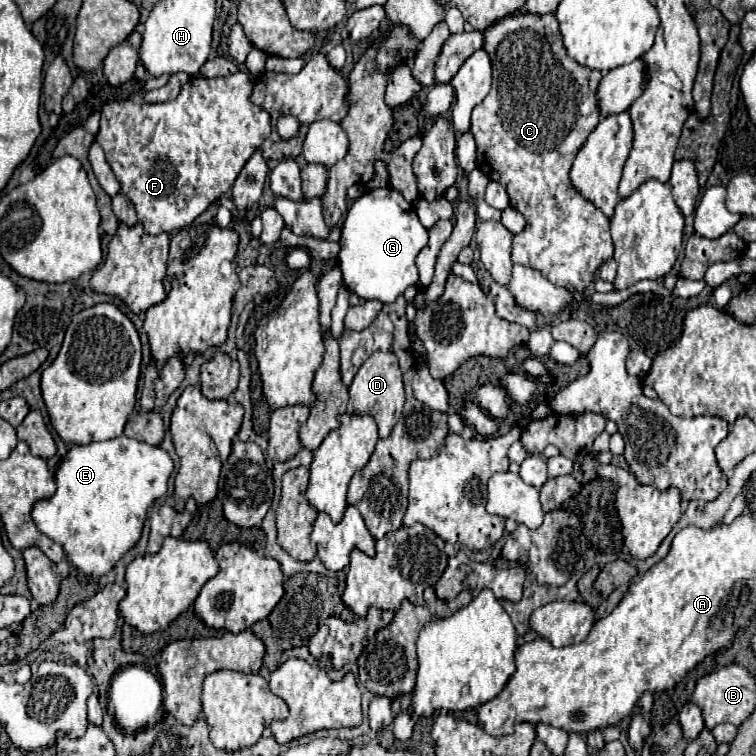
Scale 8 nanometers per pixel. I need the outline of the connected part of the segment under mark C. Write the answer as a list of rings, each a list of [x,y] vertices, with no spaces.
[[[553,14],[507,16],[485,30],[483,48],[491,56],[493,86],[483,104],[473,110],[471,134],[477,142],[477,168],[489,180],[497,180],[499,184],[503,178],[503,188],[509,194],[511,206],[527,220],[527,226],[513,236],[511,260],[539,270],[555,286],[571,292],[583,292],[593,282],[601,264],[613,258],[609,218],[595,208],[595,204],[577,194],[569,182],[569,170],[575,154],[601,118],[595,100],[595,88],[601,80],[601,72],[583,68],[567,56],[559,24]]]

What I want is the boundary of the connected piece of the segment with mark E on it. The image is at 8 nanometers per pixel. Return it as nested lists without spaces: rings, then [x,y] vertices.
[[[125,434],[105,442],[91,442],[87,446],[71,446],[55,474],[57,492],[49,500],[37,500],[31,518],[41,534],[63,546],[69,564],[75,566],[79,574],[99,578],[113,570],[113,566],[139,542],[147,510],[155,500],[165,496],[171,472],[173,460],[163,448],[137,442]]]

